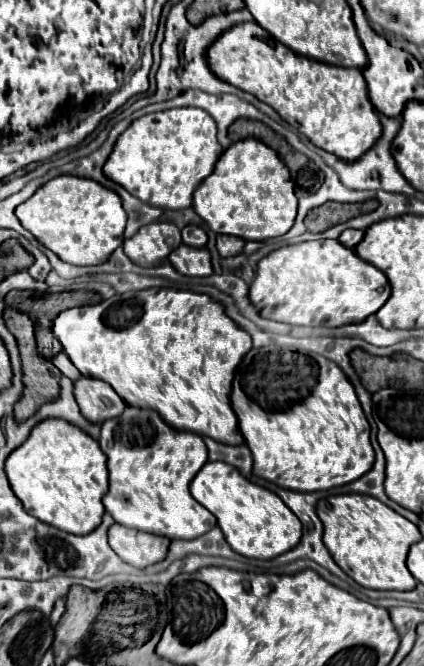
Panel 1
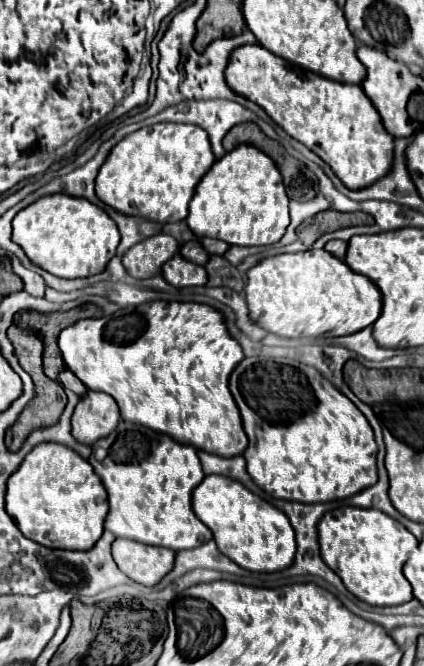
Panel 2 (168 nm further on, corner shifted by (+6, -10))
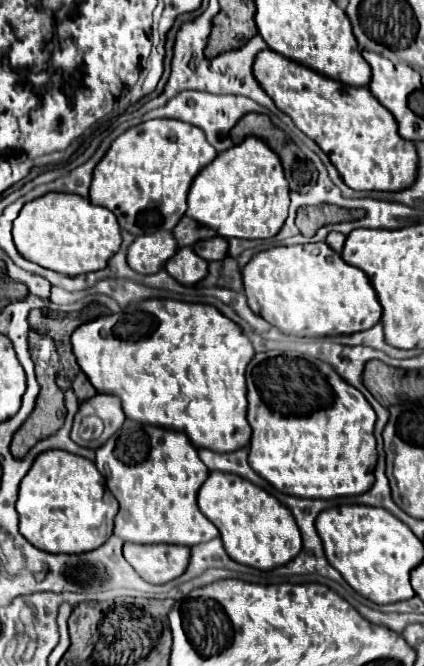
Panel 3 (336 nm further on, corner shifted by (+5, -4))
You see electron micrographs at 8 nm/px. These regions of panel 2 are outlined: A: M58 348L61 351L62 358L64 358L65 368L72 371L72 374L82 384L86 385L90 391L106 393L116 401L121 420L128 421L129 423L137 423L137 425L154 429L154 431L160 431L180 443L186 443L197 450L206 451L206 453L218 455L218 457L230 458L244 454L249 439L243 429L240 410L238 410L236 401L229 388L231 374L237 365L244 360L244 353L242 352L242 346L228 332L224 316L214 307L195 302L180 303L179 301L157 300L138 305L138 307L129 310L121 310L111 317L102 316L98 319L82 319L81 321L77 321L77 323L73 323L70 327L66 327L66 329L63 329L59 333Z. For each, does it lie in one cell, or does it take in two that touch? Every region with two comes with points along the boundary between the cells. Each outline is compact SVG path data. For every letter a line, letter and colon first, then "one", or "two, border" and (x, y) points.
A: one

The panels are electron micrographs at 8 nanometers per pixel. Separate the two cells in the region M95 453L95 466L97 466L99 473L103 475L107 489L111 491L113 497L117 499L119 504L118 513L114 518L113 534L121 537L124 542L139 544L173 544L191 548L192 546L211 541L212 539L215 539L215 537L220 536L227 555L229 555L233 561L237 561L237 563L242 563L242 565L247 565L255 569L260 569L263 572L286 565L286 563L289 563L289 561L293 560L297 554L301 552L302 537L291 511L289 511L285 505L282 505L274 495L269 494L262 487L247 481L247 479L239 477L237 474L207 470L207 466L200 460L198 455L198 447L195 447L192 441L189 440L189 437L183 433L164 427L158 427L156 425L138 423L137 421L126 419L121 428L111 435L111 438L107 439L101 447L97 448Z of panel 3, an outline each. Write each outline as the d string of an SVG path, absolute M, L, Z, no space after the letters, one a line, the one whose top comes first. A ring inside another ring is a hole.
M126 419L123 422L121 428L116 431L111 438L107 439L101 447L95 450L96 458L94 460L95 466L97 466L97 470L99 473L103 475L105 480L105 485L109 491L113 494L113 497L117 499L119 504L119 510L114 518L114 531L113 534L115 536L121 537L124 542L130 543L139 543L139 544L173 544L173 545L183 545L187 547L192 547L198 545L200 543L204 543L206 541L211 541L215 539L215 537L219 536L217 527L205 517L201 510L199 510L199 506L197 503L197 493L198 489L201 487L201 484L207 480L207 476L209 474L209 470L207 470L207 466L200 460L198 455L198 447L193 445L192 441L189 440L187 435L176 432L174 430L158 427L156 425L138 423L137 421L132 421L131 419Z
M210 471L197 493L199 510L217 527L227 555L263 572L286 565L302 548L302 537L289 509L262 487L237 474Z

